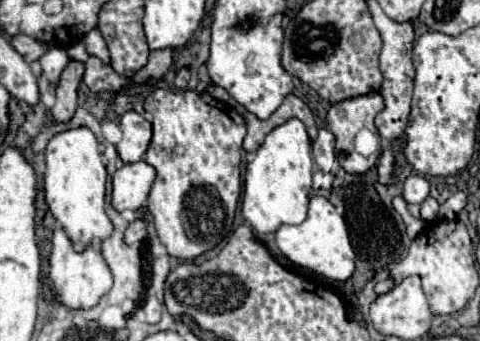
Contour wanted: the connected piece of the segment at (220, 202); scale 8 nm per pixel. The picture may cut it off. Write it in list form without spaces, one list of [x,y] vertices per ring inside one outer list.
[[[153,90],[145,98],[145,112],[153,116],[153,140],[145,162],[157,170],[147,210],[167,252],[175,258],[195,260],[213,250],[231,232],[242,194],[239,166],[244,152],[245,120],[235,108],[195,90]]]

